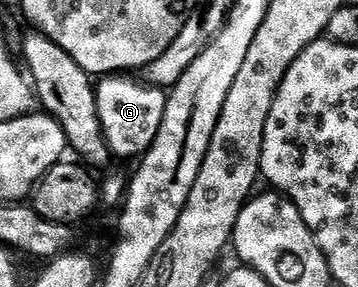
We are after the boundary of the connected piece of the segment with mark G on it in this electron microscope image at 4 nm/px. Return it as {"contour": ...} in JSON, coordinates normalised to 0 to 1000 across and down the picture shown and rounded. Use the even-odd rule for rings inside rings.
{"contour":[[[316,258],[268,296],[277,418],[296,509],[318,547],[341,544],[360,557],[402,544],[405,526],[433,495],[444,439],[461,394],[464,324],[425,303],[391,275],[358,279],[358,261]],[[282,293],[282,296],[279,296]]]}

